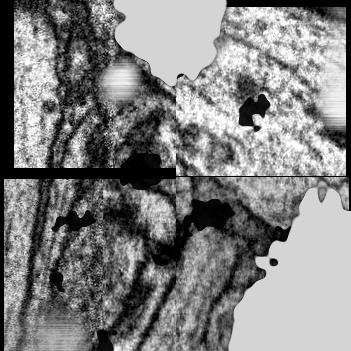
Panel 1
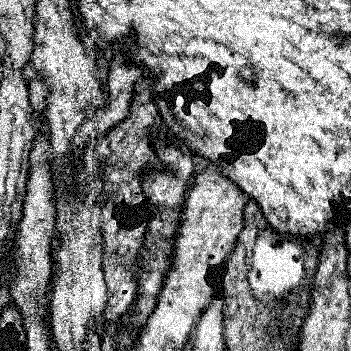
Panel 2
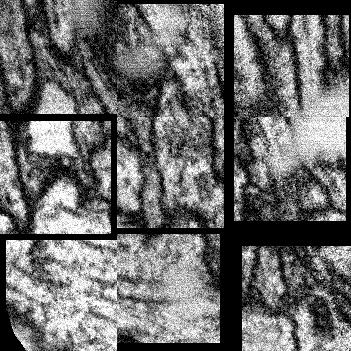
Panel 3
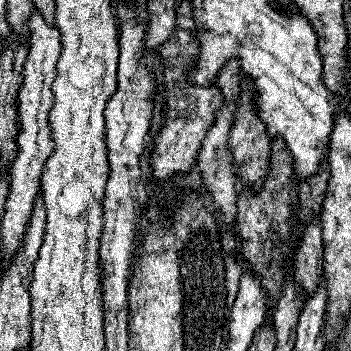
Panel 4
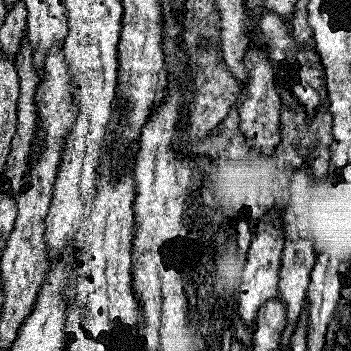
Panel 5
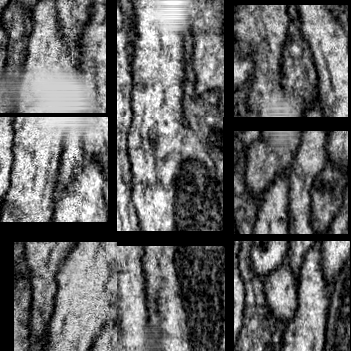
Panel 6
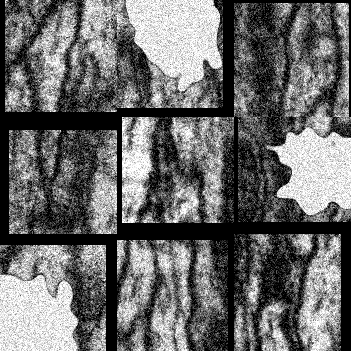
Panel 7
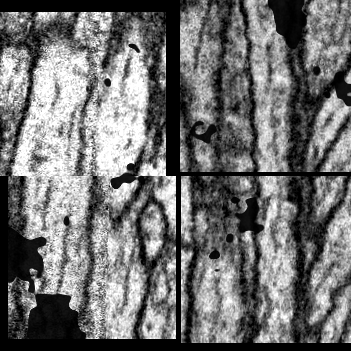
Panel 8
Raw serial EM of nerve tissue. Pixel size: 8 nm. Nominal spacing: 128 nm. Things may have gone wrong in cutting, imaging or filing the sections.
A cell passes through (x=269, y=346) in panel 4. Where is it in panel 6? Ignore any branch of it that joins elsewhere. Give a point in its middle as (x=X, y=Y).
(x=281, y=288)

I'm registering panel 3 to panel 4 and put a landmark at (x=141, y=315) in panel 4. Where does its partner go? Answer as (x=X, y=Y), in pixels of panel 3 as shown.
(x=149, y=23)

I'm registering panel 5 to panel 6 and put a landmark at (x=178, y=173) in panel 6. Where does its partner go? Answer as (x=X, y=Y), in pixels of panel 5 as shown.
(x=193, y=174)

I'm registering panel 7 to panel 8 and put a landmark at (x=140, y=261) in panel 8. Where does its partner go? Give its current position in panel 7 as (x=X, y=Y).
(x=144, y=269)

